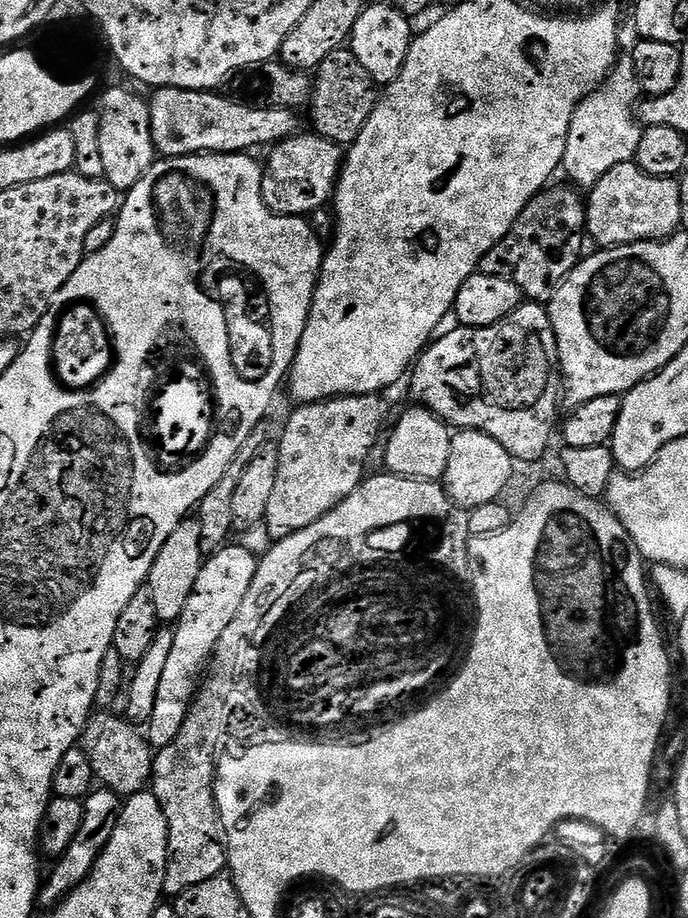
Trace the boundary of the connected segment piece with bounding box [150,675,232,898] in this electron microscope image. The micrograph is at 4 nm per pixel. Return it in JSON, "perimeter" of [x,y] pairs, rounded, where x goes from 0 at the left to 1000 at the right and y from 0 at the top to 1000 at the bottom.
{"perimeter":[[[298,735],[270,786],[265,795],[259,795],[259,804],[253,804],[247,813],[231,816],[221,830],[218,861],[230,869],[244,897],[244,947],[238,971],[250,978],[276,969],[276,965],[288,965],[288,961],[299,961],[299,956],[321,953],[331,940],[331,926],[320,893],[308,885],[308,815],[314,815],[314,802],[320,802],[320,793],[326,793],[327,758],[331,758],[336,749],[337,736],[326,736],[326,741],[320,741],[320,736]]]}

